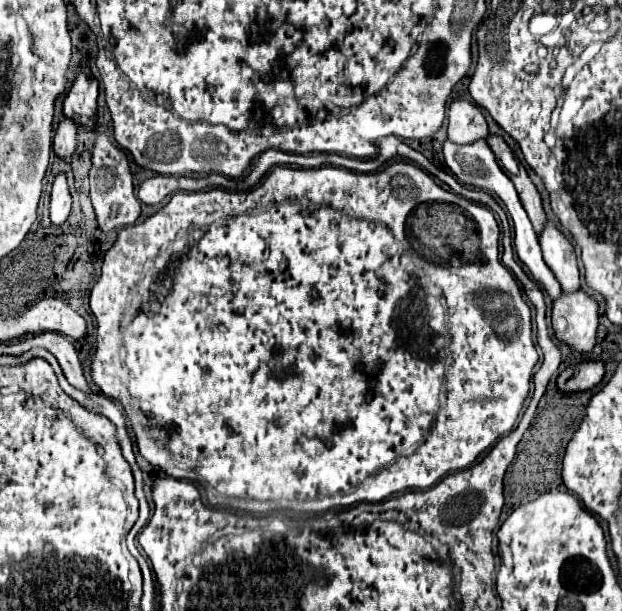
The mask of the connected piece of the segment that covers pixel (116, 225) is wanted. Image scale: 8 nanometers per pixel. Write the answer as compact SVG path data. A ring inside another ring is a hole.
M99 134L93 148L93 166L89 172L91 180L91 202L95 208L97 224L103 232L121 230L123 226L135 224L135 220L141 216L141 202L133 192L133 178L129 170L127 156L109 142L105 134Z

